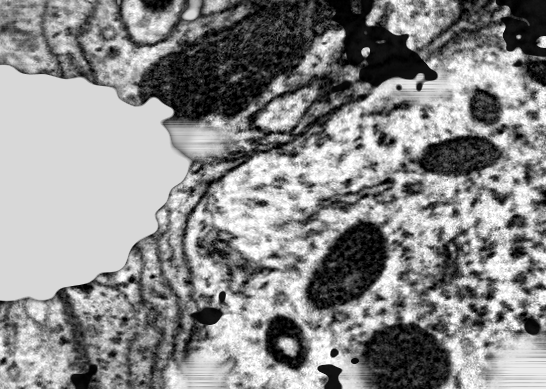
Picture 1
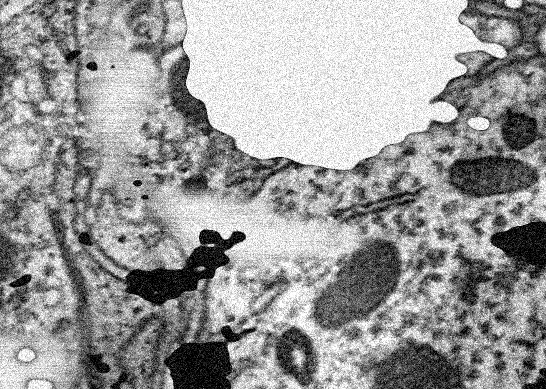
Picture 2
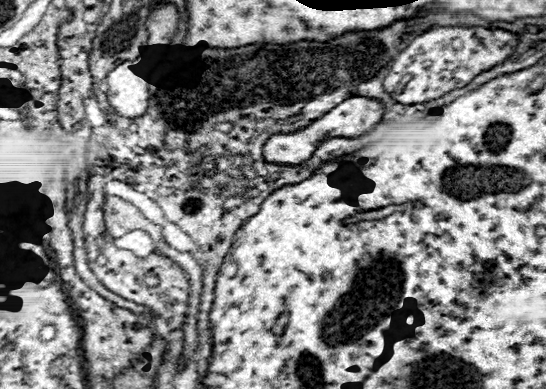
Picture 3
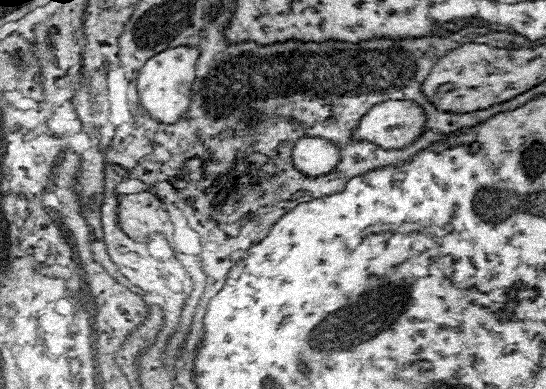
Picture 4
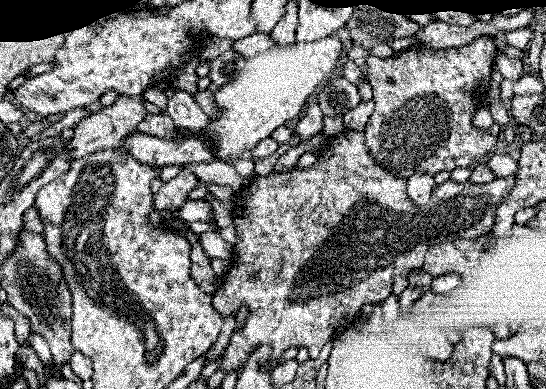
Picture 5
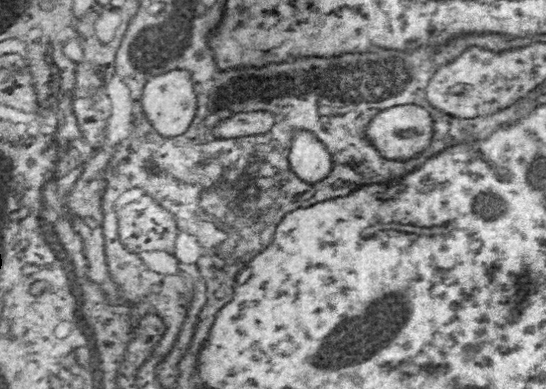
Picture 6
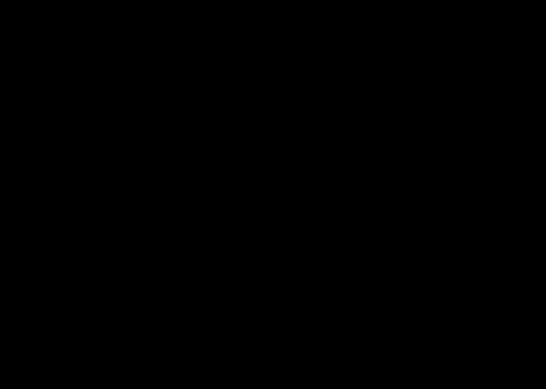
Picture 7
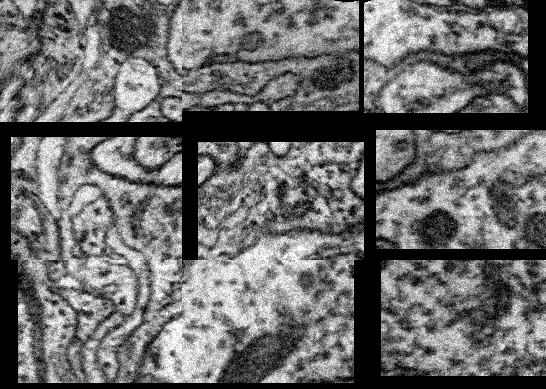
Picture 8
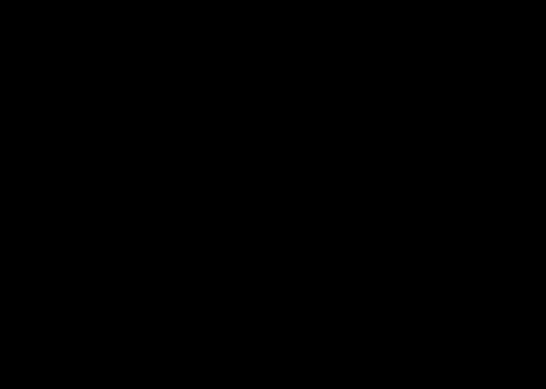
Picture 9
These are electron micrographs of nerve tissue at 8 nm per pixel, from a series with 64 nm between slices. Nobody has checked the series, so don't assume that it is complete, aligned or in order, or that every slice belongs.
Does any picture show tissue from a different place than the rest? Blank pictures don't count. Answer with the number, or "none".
5

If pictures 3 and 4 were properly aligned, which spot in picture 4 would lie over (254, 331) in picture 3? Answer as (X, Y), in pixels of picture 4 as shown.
(253, 324)

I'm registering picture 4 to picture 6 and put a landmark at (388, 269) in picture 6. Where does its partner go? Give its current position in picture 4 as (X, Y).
(384, 266)

